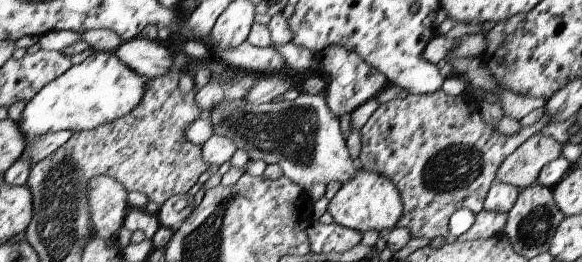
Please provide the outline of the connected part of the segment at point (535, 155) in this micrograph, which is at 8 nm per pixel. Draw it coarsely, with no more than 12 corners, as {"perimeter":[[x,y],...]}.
{"perimeter":[[544,131],[502,162],[496,178],[520,191],[562,154]]}

